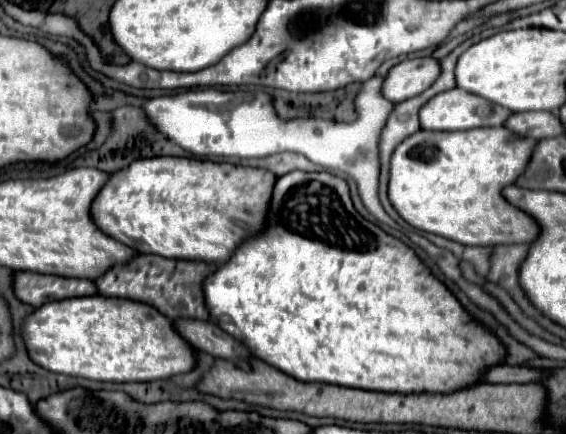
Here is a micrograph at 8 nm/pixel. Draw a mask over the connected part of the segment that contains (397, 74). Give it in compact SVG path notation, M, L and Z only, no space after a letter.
M415 57L401 61L389 71L383 85L383 93L393 103L421 95L437 81L437 77L441 75L439 71L441 65L435 57Z

